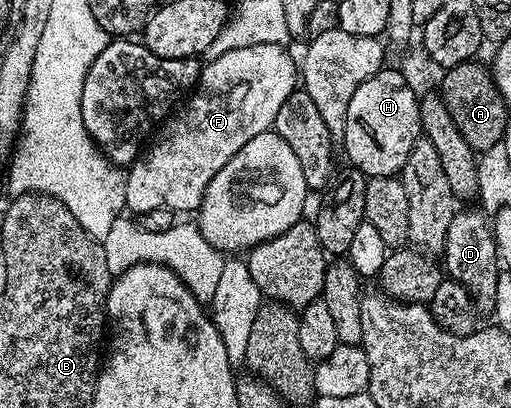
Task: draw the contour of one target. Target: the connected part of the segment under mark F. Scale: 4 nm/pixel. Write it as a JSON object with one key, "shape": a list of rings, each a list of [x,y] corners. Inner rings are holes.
{"shape":[[[256,44],[232,49],[207,62],[189,92],[186,111],[171,114],[157,128],[154,144],[152,139],[129,164],[125,172],[126,211],[135,211],[138,217],[161,207],[175,213],[197,212],[212,177],[216,177],[252,137],[273,128],[280,105],[294,92],[299,79],[296,59],[278,45]]]}

